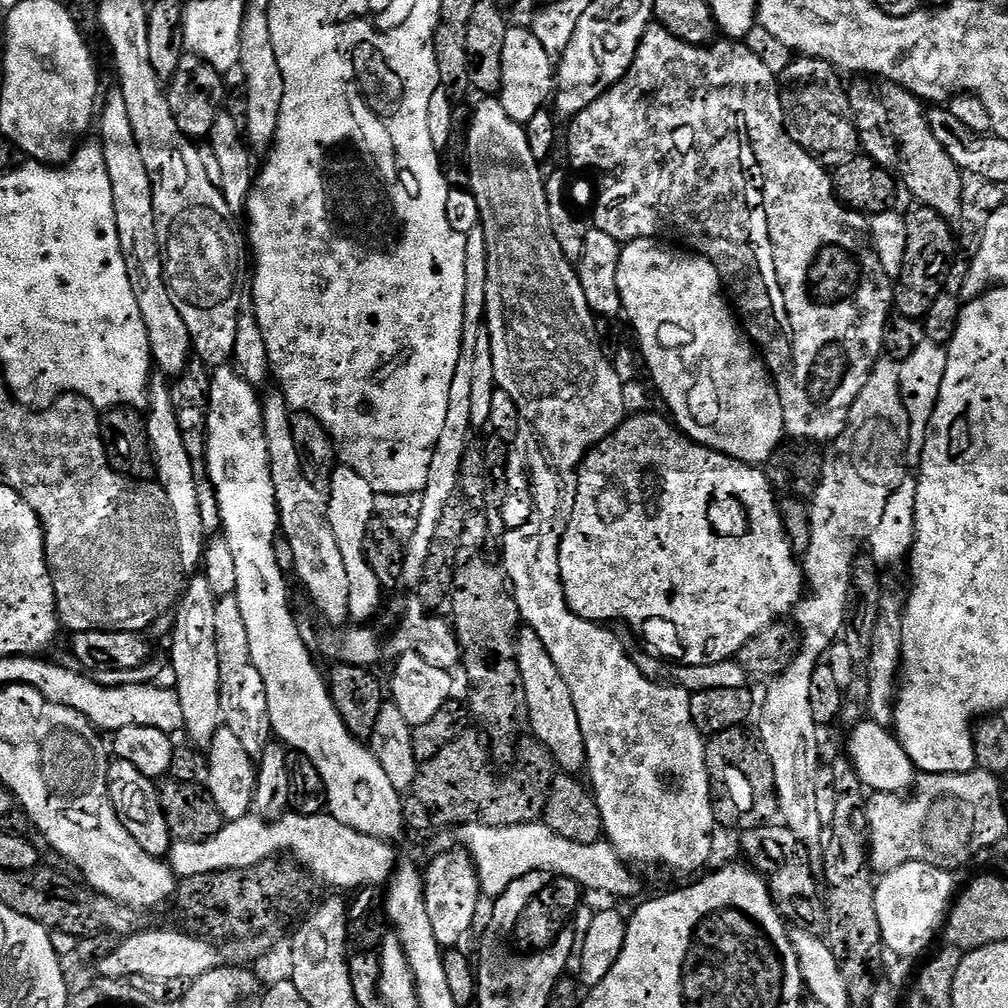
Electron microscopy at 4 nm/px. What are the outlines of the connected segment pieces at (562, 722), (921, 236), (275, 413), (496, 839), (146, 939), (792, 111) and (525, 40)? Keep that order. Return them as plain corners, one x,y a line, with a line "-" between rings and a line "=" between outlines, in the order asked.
527,626
519,629
516,637
516,665
522,674
522,695
528,707
527,723
530,732
540,739
540,744
556,759
561,773
580,774
588,767
586,738
582,738
582,725
578,722
578,710
574,710
574,698
570,698
570,686
558,674
550,650
542,646
542,638
=
923,206
913,207
913,212
905,215
907,227
907,243
904,270
894,288
894,308
899,315
923,321
924,315
938,302
938,298
948,288
948,276
952,273
952,265
957,259
956,240
952,237
953,225
943,220
937,212
=
273,390
268,397
265,395
262,407
270,474
280,511
280,532
283,539
290,542
290,550
294,550
295,579
304,583
313,606
324,615
326,623
347,625
350,620
350,581
346,565
342,563
342,550
338,550
338,542
334,542
334,530
330,530
325,493
314,490
314,486
306,482
306,474
302,474
302,462
298,458
298,446
294,446
292,433
293,413
284,400
284,393
=
543,822
515,824
509,828
470,824
463,829
463,832
465,844
463,847
476,866
480,891
485,897
501,896
506,886
514,882
514,878
522,878
522,874
531,872
559,874
578,882
581,889
598,890
614,898
632,896
640,888
635,874
631,872
633,869
607,842
598,844
570,842
570,838
562,838
562,834
554,834
554,830
550,830
=
160,928
154,929
153,932
137,930
131,936
123,937
111,954
100,957
99,975
106,980
127,980
141,976
144,980
191,982
218,966
215,946
207,944
212,943
207,939
204,940
195,940
184,932
163,932
=
813,56
793,59
790,67
778,77
784,107
784,126
790,138
829,170
850,162
861,151
846,84
840,79
842,76
837,69
=
509,27
506,43
502,46
502,86
498,99
502,106
506,106
506,114
510,114
514,122
527,125
534,118
534,114
546,108
554,96
556,74
554,58
548,53
546,46
538,42
531,27

